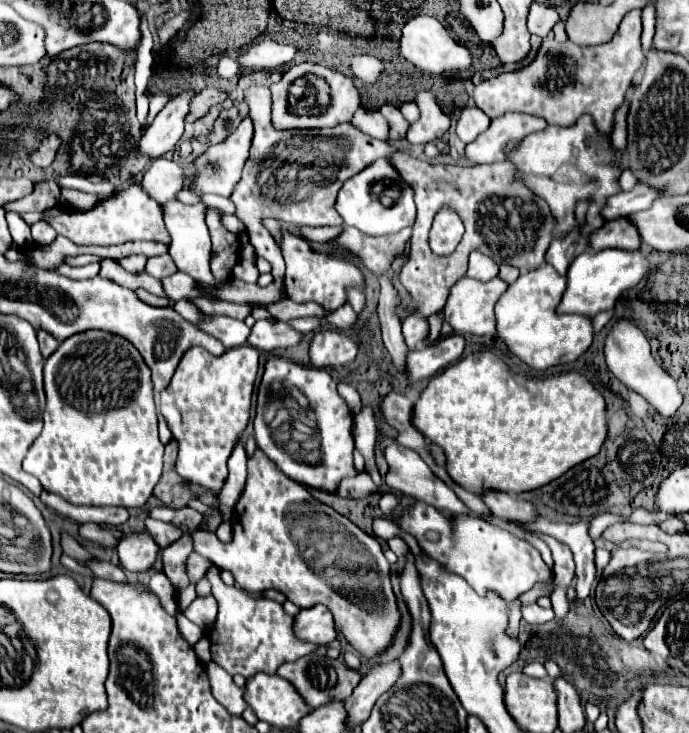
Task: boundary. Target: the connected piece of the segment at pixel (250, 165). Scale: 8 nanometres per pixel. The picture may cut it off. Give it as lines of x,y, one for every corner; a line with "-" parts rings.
269,86
245,90
249,116
255,124
251,156
243,168
231,200
237,204
237,218
245,224
257,256
265,256
263,218
275,218
299,226
341,226
343,218
335,210
337,192
347,178
361,172
377,158
391,156
397,148
375,140
351,122
323,130
275,130
271,124

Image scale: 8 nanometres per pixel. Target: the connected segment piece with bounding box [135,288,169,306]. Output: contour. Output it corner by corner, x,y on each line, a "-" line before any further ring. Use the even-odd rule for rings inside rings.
139,288
135,294
137,294
143,302
147,302
147,304
151,304
151,306
167,306
167,304
169,304
169,300
167,300
167,298
153,296
153,294
149,294
149,292
147,292
147,290
143,290
143,288

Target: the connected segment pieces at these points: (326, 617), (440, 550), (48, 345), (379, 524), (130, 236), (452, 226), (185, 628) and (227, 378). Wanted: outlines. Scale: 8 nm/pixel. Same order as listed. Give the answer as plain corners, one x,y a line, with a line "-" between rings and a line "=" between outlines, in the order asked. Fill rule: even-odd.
323,604
301,610
295,616
295,632
301,640
313,644
329,644
337,638
335,620
=
415,502
399,518
401,528
413,534
419,546
435,560
439,560
449,572
455,572
467,580
467,584
477,592
485,594
487,590
499,592
507,602
513,602
519,594
531,590
537,582
551,580
551,568
543,562
541,554
525,540
499,530
489,522
471,516
455,516
453,522
445,518
433,506
=
39,330
39,332
37,332
37,340
39,340
39,346
41,346
43,358
49,358
51,352
59,346
59,342
57,342
51,334
47,334
45,330
=
375,518
375,522
373,522
373,534
377,538
387,542
391,536
399,534
399,528
391,520
387,520
387,518
=
131,182
127,188
119,190
115,196
97,202
91,210
75,212
65,208
59,216
45,216
45,222
57,230
57,234
67,236
75,244
97,244
97,246
113,246
131,240
155,240
165,246
171,244
167,228
163,224
161,204
155,202
139,182
=
444,205
435,214
433,228
431,228
431,236
429,236
431,250
435,254
441,254
441,256
451,254
457,248
457,244
461,242
461,236
465,232
463,222
459,220
457,212
451,212
451,210
453,209
=
183,614
177,618
177,622
179,622
179,630
181,630
181,634
183,634
183,638
193,646
195,642
199,642
199,638
203,636
203,630
199,628
199,626
195,626
191,620
187,620
=
249,344
229,348
221,356
211,356
207,350
195,346
183,354
169,386
161,392
161,414
173,438
179,444
179,456
175,462
175,470
187,484
203,486
213,496
219,496
219,490
223,488
227,480
227,458
231,456
233,446
237,444
241,432
245,430
249,422
251,394
253,394
253,384
257,376
257,364
259,364
259,350

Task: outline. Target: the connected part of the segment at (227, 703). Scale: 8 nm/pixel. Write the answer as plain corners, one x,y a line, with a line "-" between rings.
215,662
207,664
207,676
211,682
213,696
235,716
241,716
243,710
247,708
243,700
243,688
233,684
231,674
227,674
223,668
219,668

